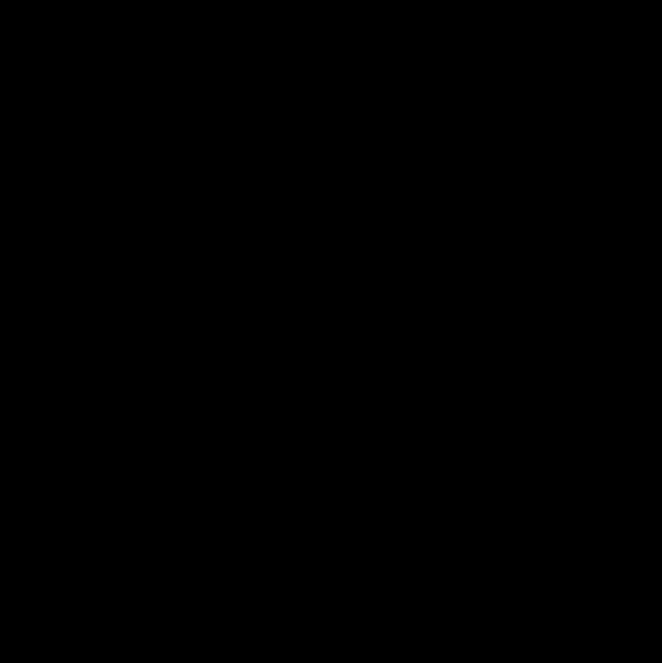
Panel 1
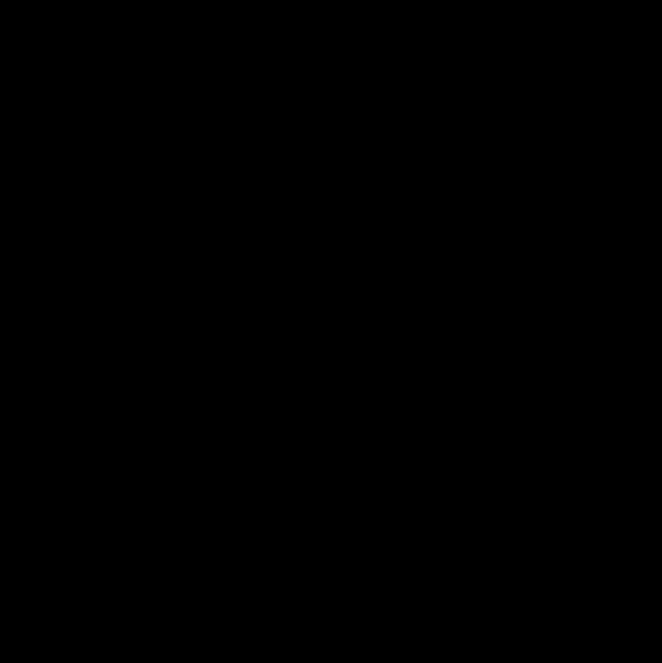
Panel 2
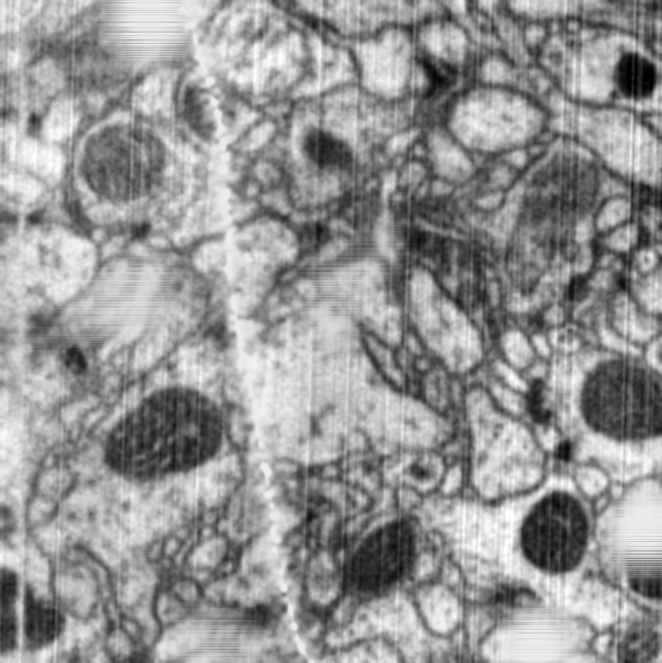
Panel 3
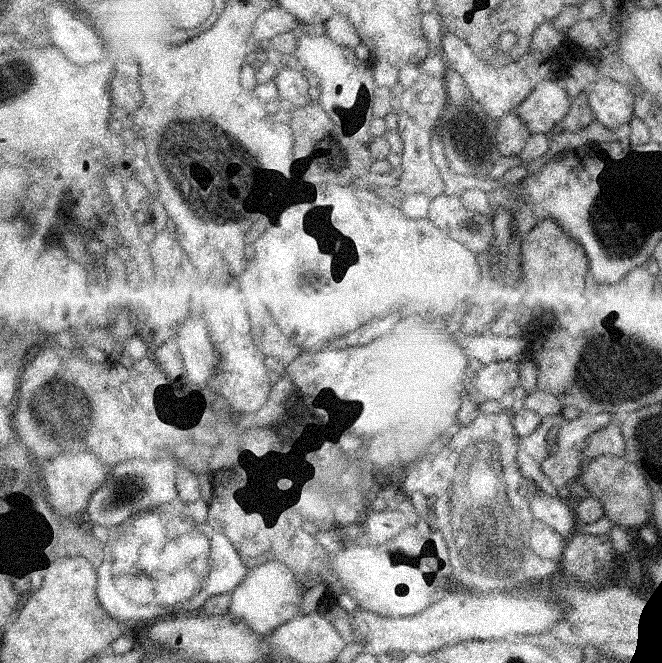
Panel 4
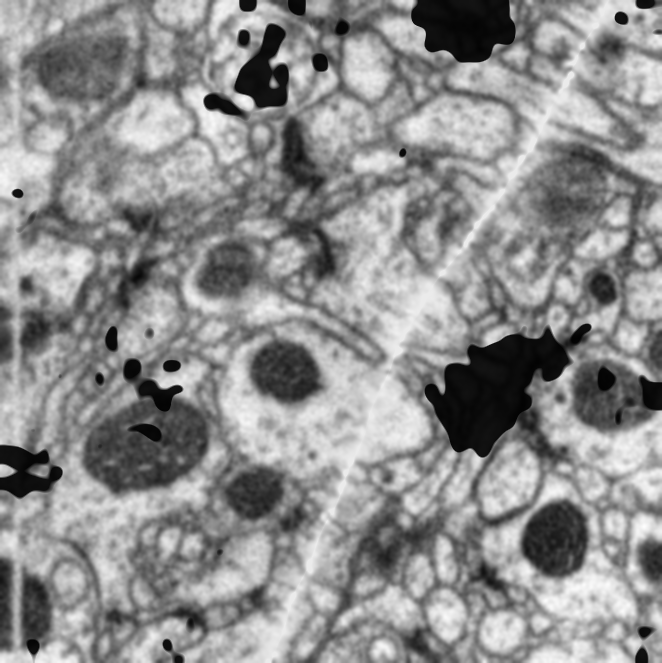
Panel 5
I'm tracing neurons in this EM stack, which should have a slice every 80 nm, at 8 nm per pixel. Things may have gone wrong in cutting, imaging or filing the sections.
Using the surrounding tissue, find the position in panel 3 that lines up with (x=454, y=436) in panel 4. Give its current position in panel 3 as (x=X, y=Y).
(x=490, y=277)

